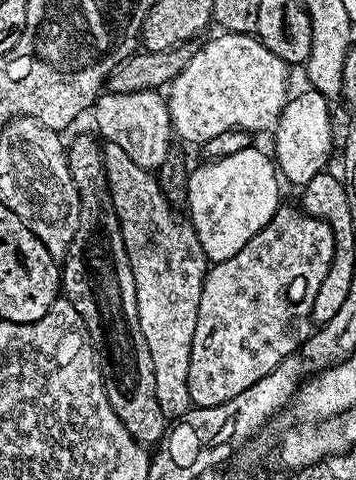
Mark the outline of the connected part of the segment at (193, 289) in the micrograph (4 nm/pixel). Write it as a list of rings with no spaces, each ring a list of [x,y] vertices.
[[[102,144],[102,162],[106,171],[106,177],[108,178],[108,190],[112,198],[112,206],[116,206],[116,218],[120,222],[120,230],[124,238],[124,250],[128,254],[128,262],[132,266],[132,278],[136,282],[136,310],[140,318],[140,334],[144,334],[144,342],[148,342],[148,354],[152,354],[152,374],[156,378],[156,402],[160,402],[160,410],[165,416],[177,418],[190,411],[192,407],[190,395],[188,394],[188,362],[192,354],[192,334],[196,334],[196,314],[200,310],[202,283],[208,271],[208,261],[204,254],[204,246],[200,246],[200,238],[189,219],[182,218],[182,220],[177,220],[174,217],[177,216],[175,209],[171,208],[170,203],[164,198],[164,194],[158,185],[158,177],[151,169],[136,166],[136,162],[132,162],[132,158],[128,158],[128,154],[124,154],[124,150],[120,150],[120,146],[115,144]]]

